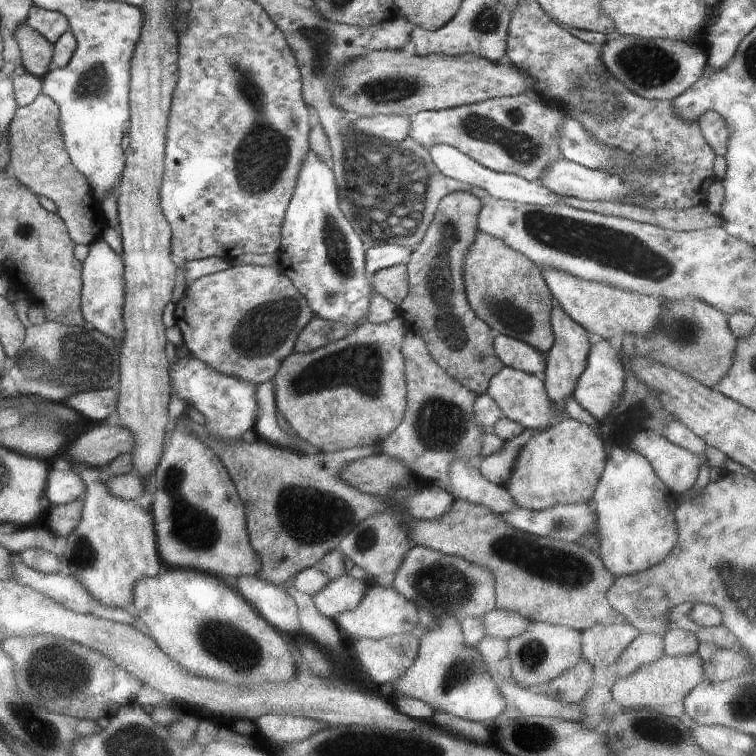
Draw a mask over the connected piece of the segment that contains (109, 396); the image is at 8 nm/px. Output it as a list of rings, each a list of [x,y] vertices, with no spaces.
[[[112,389],[80,390],[63,400],[63,404],[78,412],[89,423],[98,423],[116,412],[118,394]]]

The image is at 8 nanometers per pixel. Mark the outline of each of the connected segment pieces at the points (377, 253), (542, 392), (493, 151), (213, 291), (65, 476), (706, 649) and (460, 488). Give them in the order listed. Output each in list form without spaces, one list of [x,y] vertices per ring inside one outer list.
[[[386,243],[367,247],[364,256],[364,270],[366,270],[368,274],[374,274],[380,269],[406,263],[412,251],[413,248],[408,248],[408,246]]]
[[[502,367],[498,374],[490,379],[487,393],[498,404],[502,415],[514,422],[518,422],[523,429],[540,430],[548,428],[554,422],[562,421],[568,414],[556,410],[554,402],[548,398],[545,384],[536,375],[518,371],[512,367]]]
[[[536,94],[491,98],[484,102],[439,111],[422,111],[410,115],[410,118],[412,118],[412,122],[410,122],[409,136],[414,142],[422,144],[424,148],[430,150],[434,144],[448,144],[448,146],[454,146],[454,148],[463,152],[466,156],[473,158],[484,168],[489,168],[494,170],[494,172],[521,176],[528,182],[542,185],[542,178],[548,172],[548,168],[554,162],[564,160],[562,145],[565,136],[560,138],[560,134],[564,134],[562,124],[566,120],[566,116],[558,108],[552,108],[552,106],[544,104]]]
[[[235,263],[226,270],[202,276],[188,284],[182,298],[175,303],[172,316],[181,330],[184,345],[194,357],[214,368],[216,372],[238,376],[258,385],[273,380],[282,366],[282,361],[290,356],[290,353],[294,353],[298,335],[314,317],[306,298],[294,288],[292,280],[281,270]]]
[[[54,465],[50,467],[46,483],[46,498],[51,506],[64,506],[74,500],[82,499],[86,492],[84,480],[67,466]]]
[[[699,642],[697,652],[702,658],[704,679],[708,682],[726,682],[748,672],[752,662],[730,648],[720,648],[712,642]]]
[[[454,458],[453,470],[448,478],[450,494],[454,499],[466,500],[472,504],[480,504],[496,515],[518,508],[514,498],[505,487],[496,486],[482,478],[475,461],[468,462],[462,458]]]

